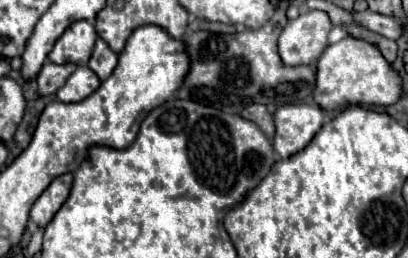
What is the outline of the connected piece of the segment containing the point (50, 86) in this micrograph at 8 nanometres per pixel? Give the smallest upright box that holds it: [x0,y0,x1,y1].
[38,61,76,97]

